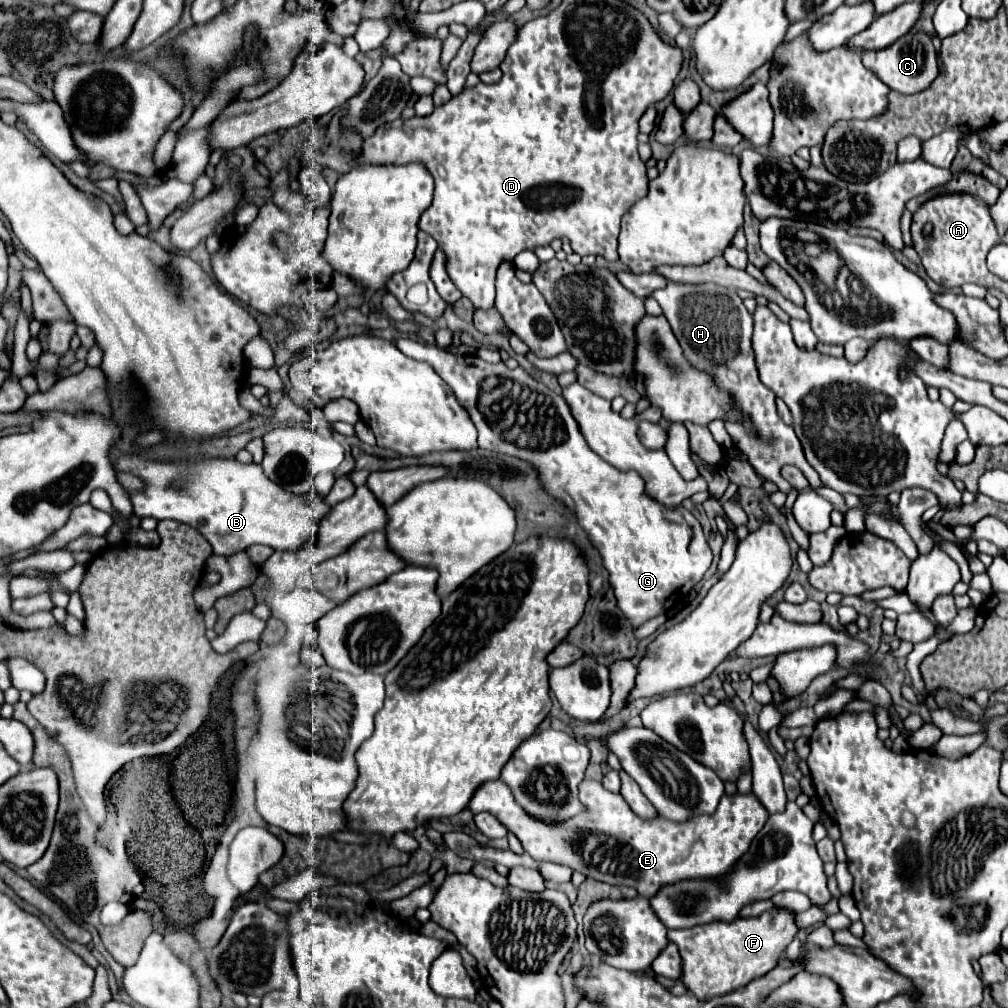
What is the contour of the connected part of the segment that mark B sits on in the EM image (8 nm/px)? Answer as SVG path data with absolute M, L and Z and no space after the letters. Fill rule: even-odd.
M130 454L122 456L114 470L134 472L146 482L146 490L130 494L138 518L150 516L156 520L170 518L184 522L196 528L210 542L214 554L220 556L236 554L254 544L298 552L302 544L312 544L316 540L320 520L332 510L314 488L306 492L306 496L294 496L268 480L258 464L240 464L238 460L216 458L182 466L176 462L148 462ZM176 480L184 482L182 488L172 486Z

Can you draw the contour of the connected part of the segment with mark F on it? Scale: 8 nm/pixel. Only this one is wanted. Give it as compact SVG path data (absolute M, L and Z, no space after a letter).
M772 908L756 918L736 918L732 922L714 922L688 930L668 930L668 940L678 946L684 960L682 982L698 1000L706 1000L738 990L770 972L796 932L796 914L786 908Z

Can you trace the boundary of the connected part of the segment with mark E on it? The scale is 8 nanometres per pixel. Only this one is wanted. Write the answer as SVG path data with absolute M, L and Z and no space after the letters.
M490 780L476 788L468 810L472 814L478 814L484 810L484 812L498 816L498 820L502 820L502 824L520 838L524 850L540 862L550 860L556 864L570 866L572 870L578 870L586 874L588 878L594 878L600 882L636 888L638 896L648 898L648 900L654 896L654 892L658 892L658 888L662 888L662 884L676 884L682 880L706 880L706 878L720 880L720 876L728 874L730 868L748 852L754 836L762 830L762 826L768 820L766 808L752 794L724 796L718 804L718 810L712 816L706 816L706 814L696 816L684 824L670 822L662 816L654 820L642 820L630 810L630 806L620 794L608 792L600 782L594 782L594 780L584 780L580 784L580 802L586 806L584 814L564 824L546 824L546 822L534 820L516 804L510 788L502 780Z

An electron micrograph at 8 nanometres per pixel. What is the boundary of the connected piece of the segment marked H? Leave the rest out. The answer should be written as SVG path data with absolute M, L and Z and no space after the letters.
M668 282L664 288L652 292L652 296L662 306L662 312L668 318L672 332L678 338L690 364L694 364L700 370L714 372L718 384L734 392L738 408L752 416L758 436L748 434L740 424L726 424L726 430L730 432L734 446L748 456L748 462L756 468L756 472L764 480L774 482L779 491L787 495L793 488L780 476L780 468L784 464L794 464L804 472L814 490L822 488L824 484L818 478L818 472L806 462L800 440L796 438L794 430L780 420L776 412L774 392L766 388L758 378L754 352L750 344L752 316L748 314L740 296L734 290L722 288L718 284L674 284L674 282Z

